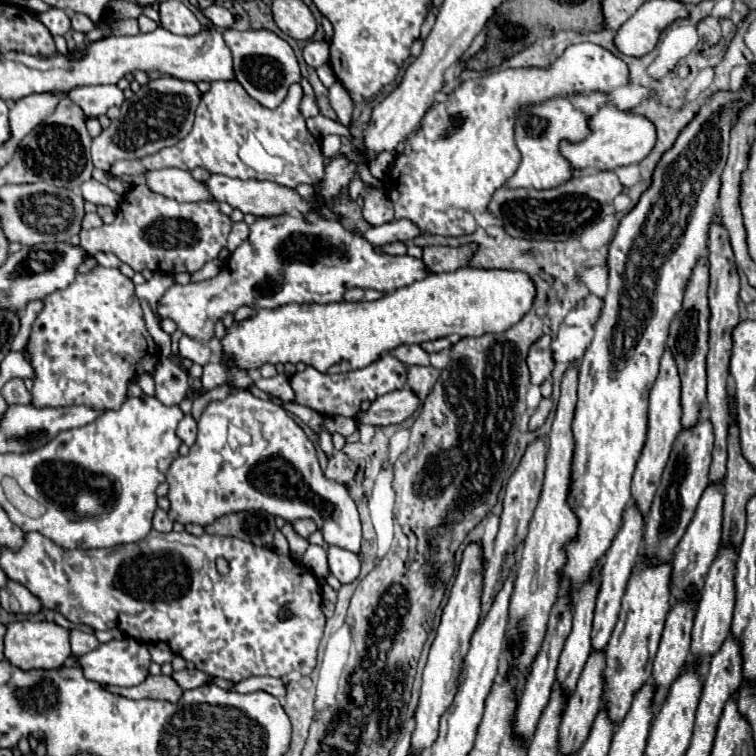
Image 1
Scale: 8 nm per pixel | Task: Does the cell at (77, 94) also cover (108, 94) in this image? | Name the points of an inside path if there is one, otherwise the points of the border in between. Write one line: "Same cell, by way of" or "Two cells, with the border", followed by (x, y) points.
Same cell, by way of (93, 94)

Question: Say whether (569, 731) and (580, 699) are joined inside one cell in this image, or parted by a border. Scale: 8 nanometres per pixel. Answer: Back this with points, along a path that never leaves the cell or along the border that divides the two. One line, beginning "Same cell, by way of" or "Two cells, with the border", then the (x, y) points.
Same cell, by way of (576, 716)

